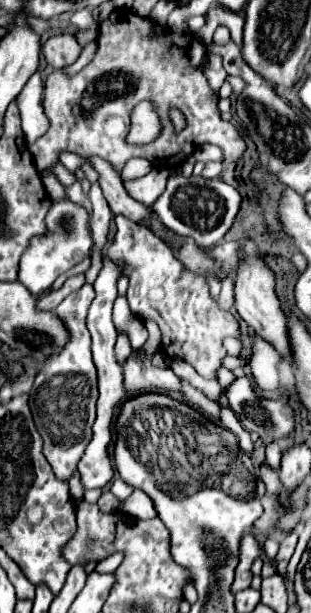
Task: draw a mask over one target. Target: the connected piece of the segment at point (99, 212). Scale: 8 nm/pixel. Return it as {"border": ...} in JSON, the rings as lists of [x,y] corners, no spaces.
{"border":[[[92,183],[92,189],[90,189],[88,197],[90,197],[92,209],[94,209],[94,213],[92,213],[92,233],[94,233],[94,243],[96,243],[98,249],[102,249],[104,243],[106,243],[106,235],[108,235],[108,223],[110,223],[110,219],[112,219],[114,215],[112,215],[112,211],[110,211],[108,201],[104,199],[102,189],[100,189],[98,183]]]}

